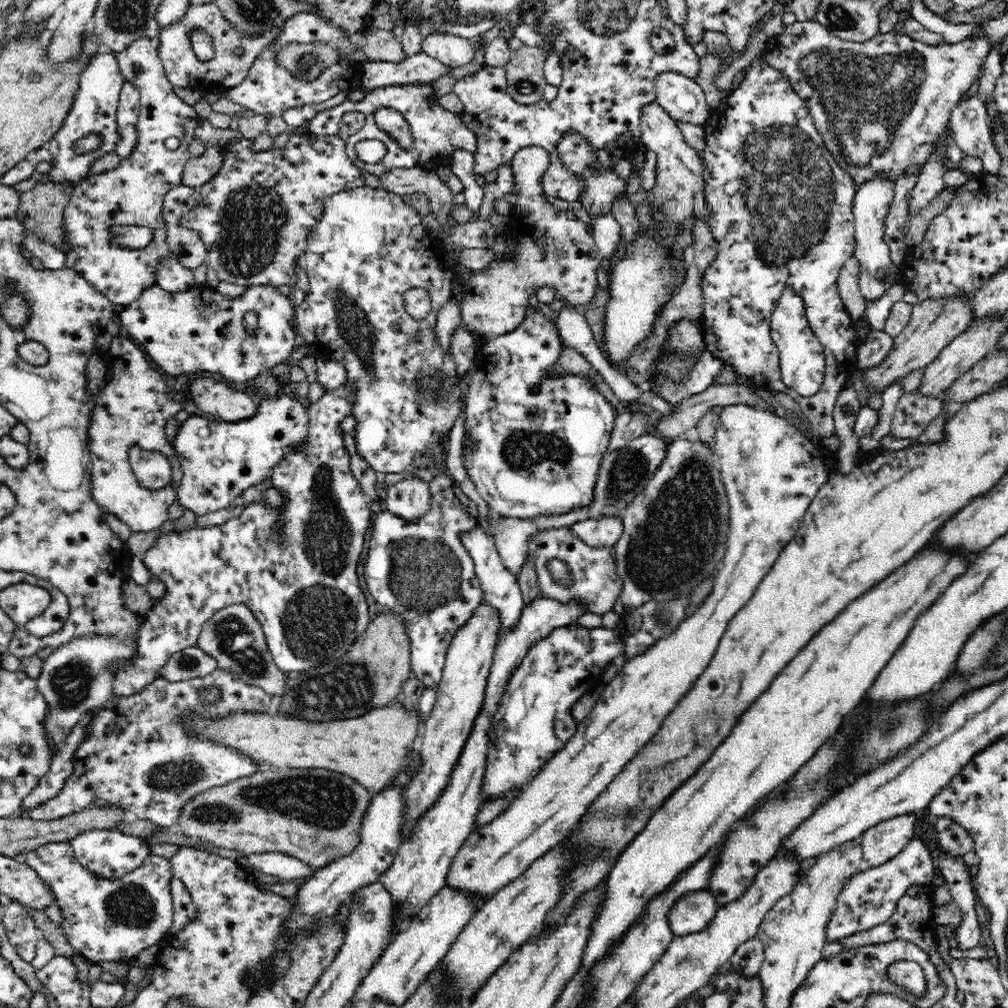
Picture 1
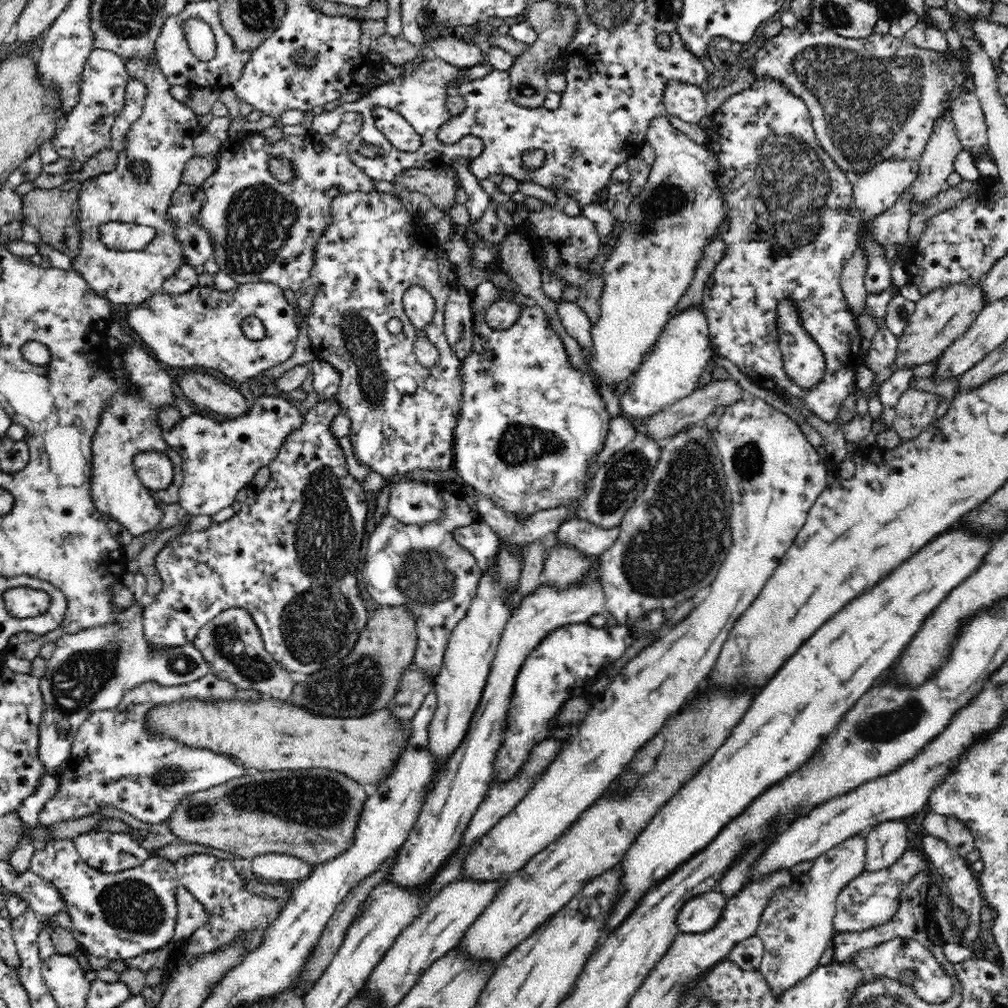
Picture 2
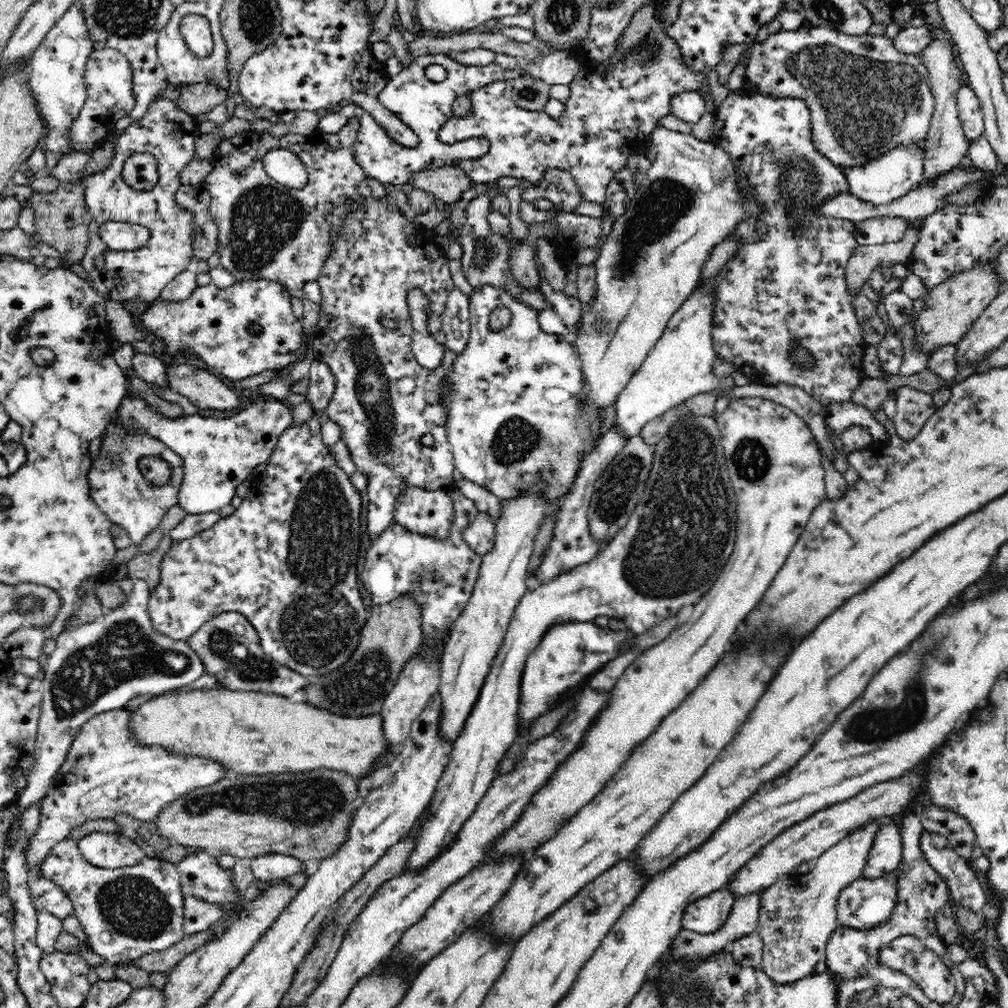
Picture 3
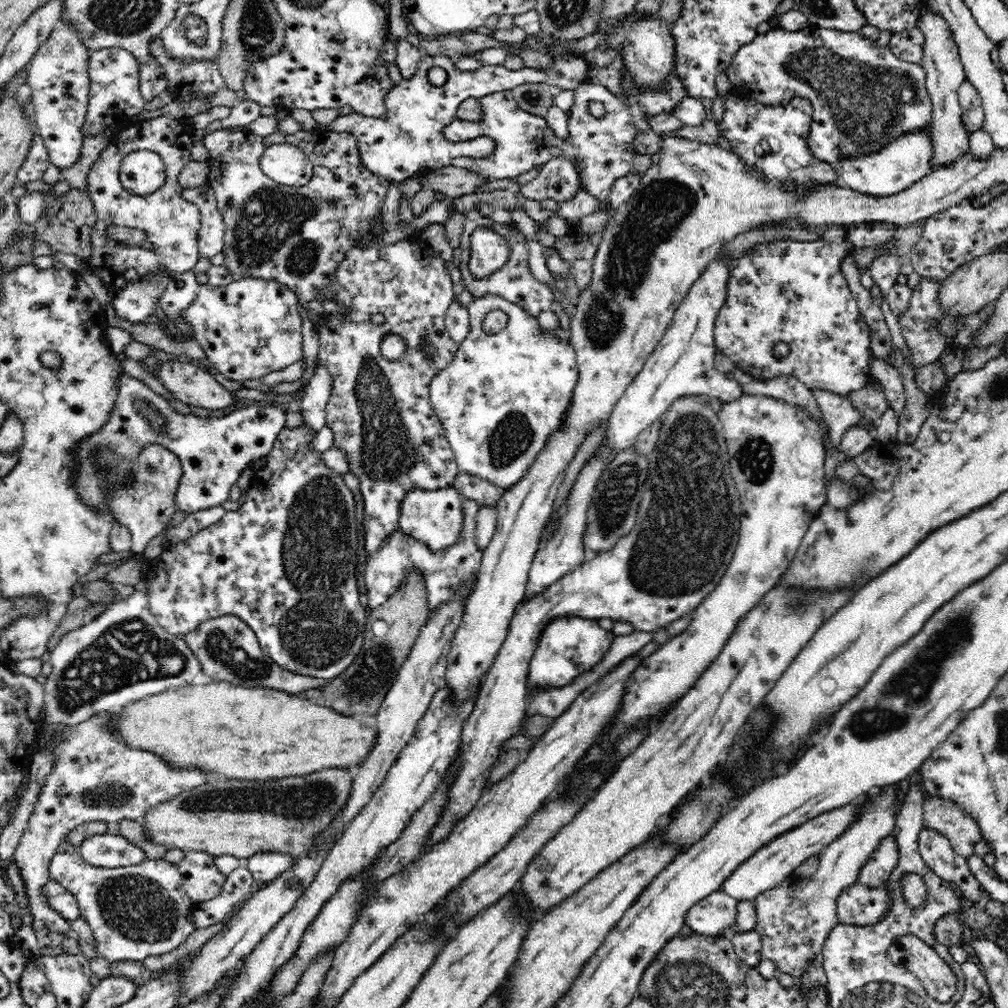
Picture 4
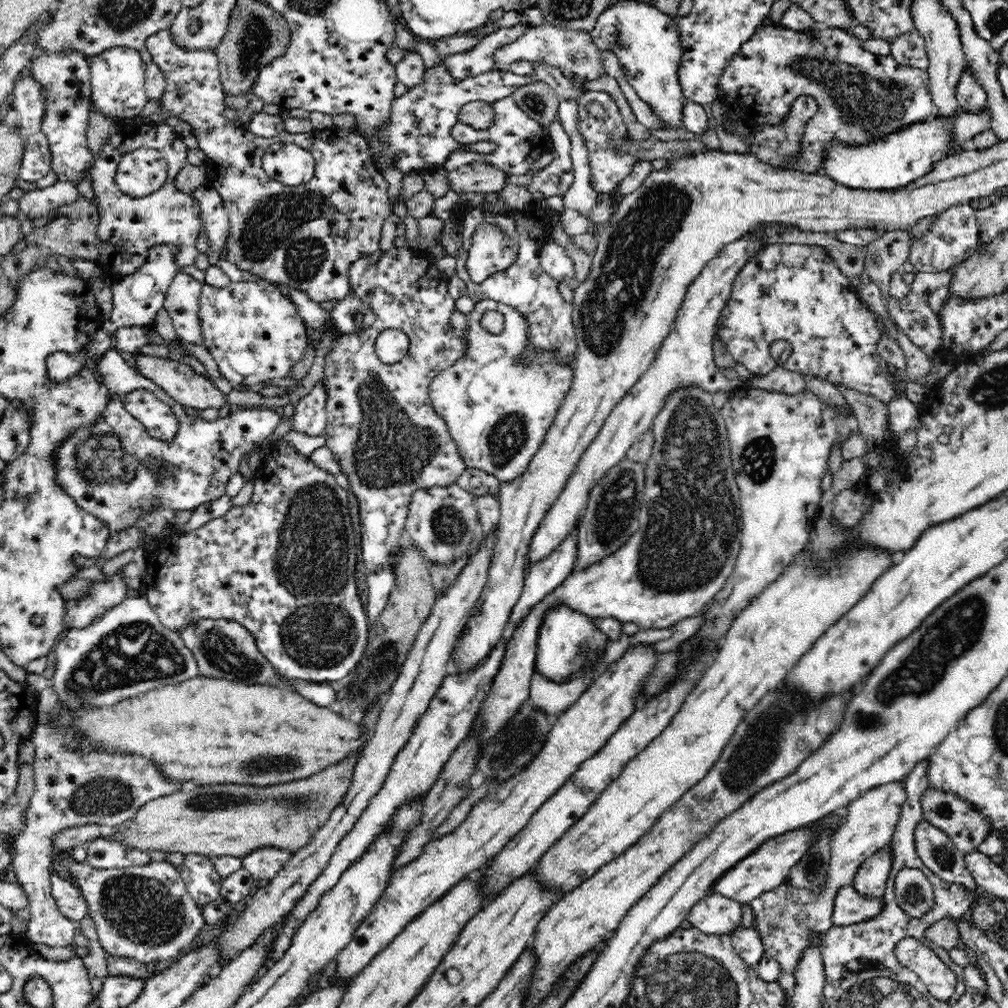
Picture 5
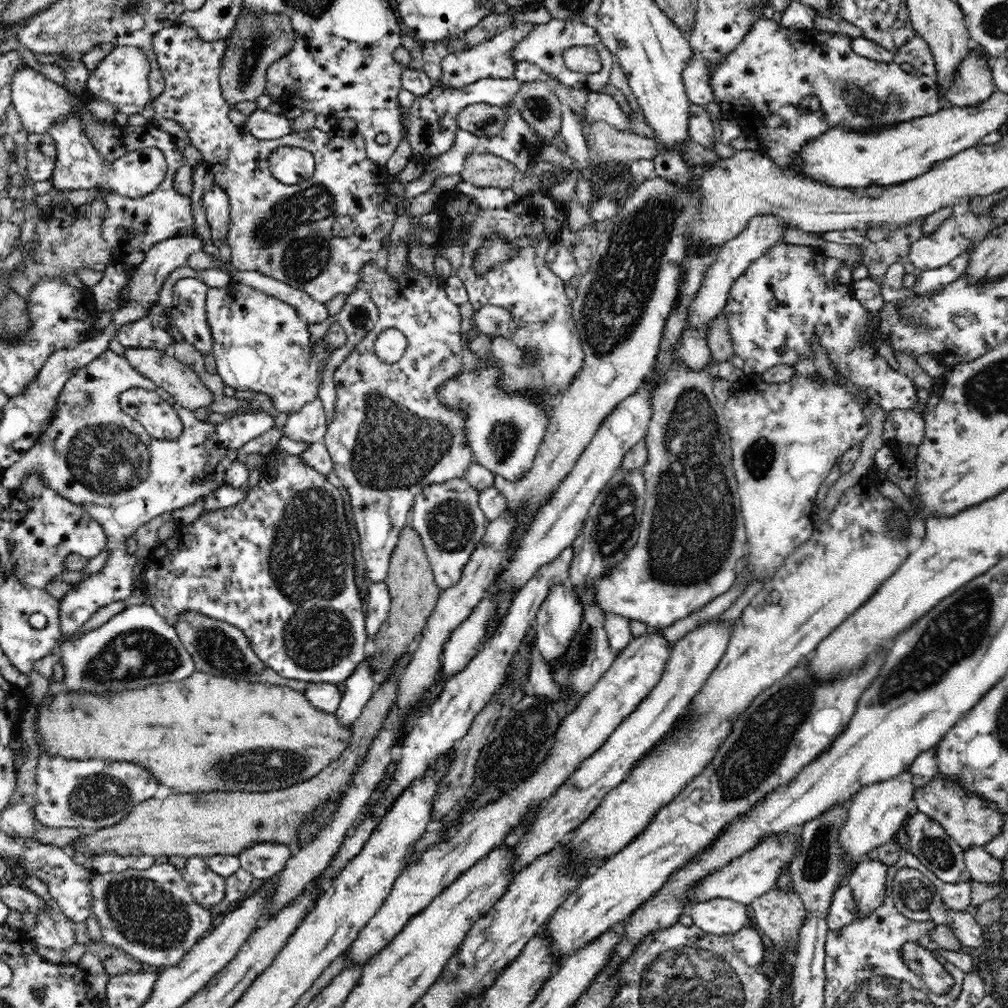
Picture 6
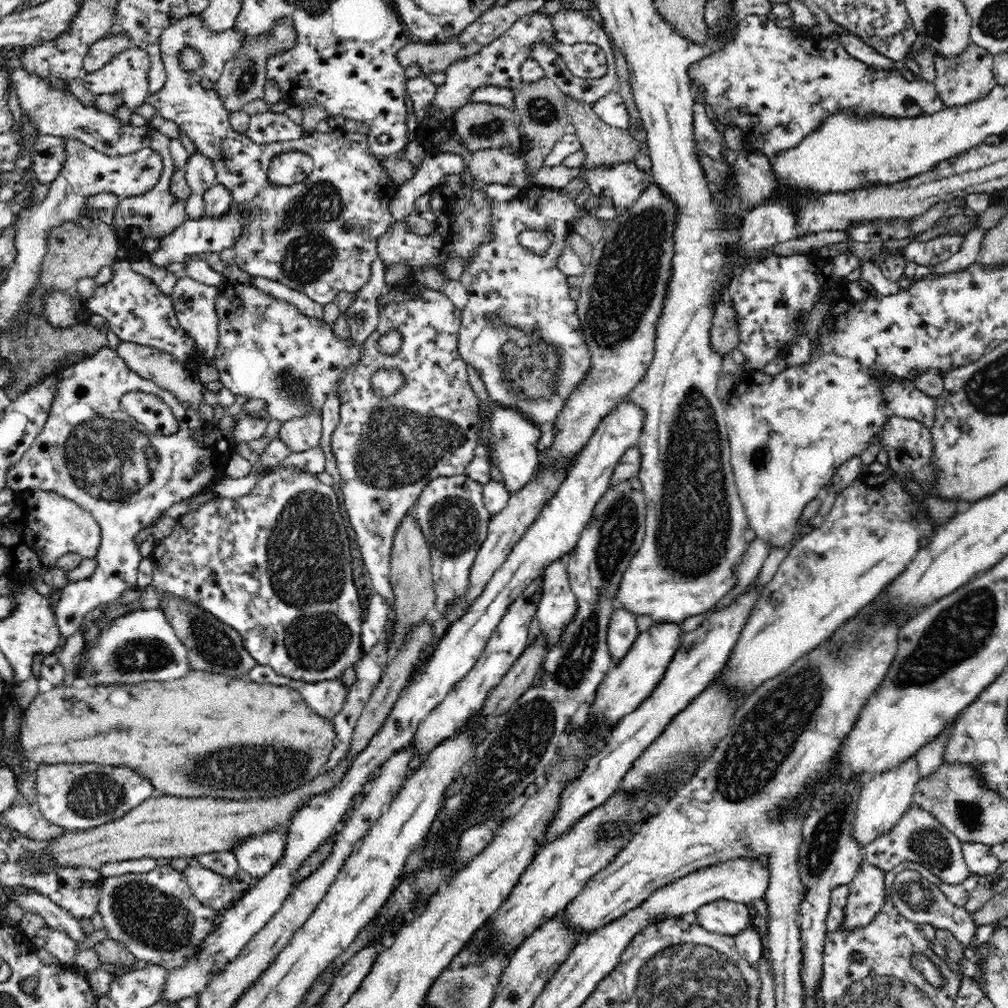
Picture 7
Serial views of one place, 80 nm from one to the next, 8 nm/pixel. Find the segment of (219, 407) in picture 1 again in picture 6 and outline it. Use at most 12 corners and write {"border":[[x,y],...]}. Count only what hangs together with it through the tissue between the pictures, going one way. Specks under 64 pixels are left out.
{"border":[[129,350],[141,376],[194,411],[213,402],[191,366],[164,351]]}

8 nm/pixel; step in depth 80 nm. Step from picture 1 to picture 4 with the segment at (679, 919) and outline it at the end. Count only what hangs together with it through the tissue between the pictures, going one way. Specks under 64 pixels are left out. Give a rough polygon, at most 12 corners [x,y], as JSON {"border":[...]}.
{"border":[[718,890],[688,909],[685,924],[716,937],[733,924],[735,897]]}

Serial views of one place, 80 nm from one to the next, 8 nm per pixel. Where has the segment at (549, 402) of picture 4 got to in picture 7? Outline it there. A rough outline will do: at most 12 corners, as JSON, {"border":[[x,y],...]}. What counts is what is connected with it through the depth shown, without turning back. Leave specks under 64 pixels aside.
{"border":[[494,410],[486,440],[508,492],[538,473],[542,426]]}

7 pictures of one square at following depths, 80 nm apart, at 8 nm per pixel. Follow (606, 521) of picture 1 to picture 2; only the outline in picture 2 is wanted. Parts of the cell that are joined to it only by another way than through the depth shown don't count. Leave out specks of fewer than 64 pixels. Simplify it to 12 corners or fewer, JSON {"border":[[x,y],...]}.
{"border":[[566,514],[558,541],[582,555],[599,555],[614,544],[620,527],[603,528]]}

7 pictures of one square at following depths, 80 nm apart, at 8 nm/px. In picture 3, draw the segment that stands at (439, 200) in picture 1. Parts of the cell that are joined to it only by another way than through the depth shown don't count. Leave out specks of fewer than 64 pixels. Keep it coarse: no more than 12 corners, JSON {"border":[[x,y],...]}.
{"border":[[460,167],[412,172],[412,188],[444,201],[461,199],[473,180]]}

